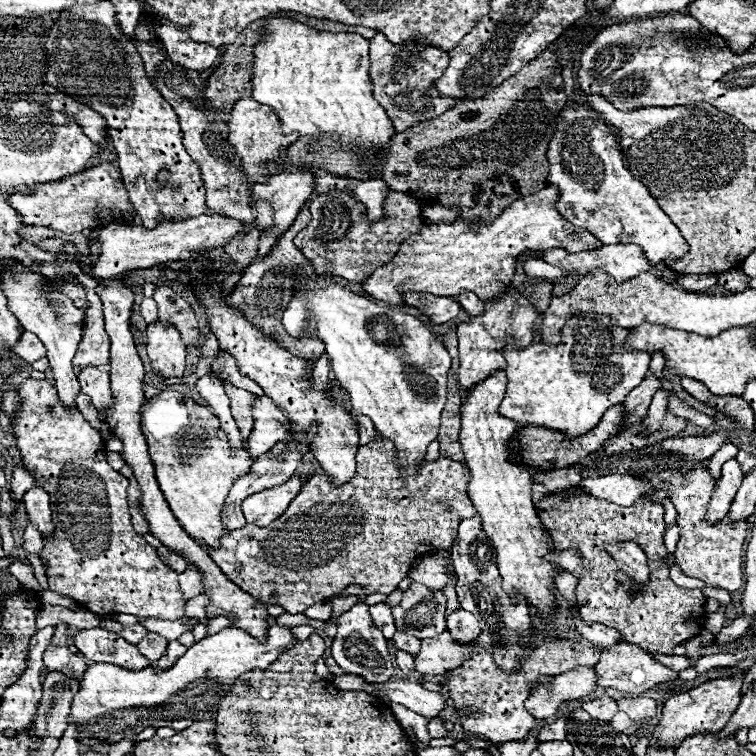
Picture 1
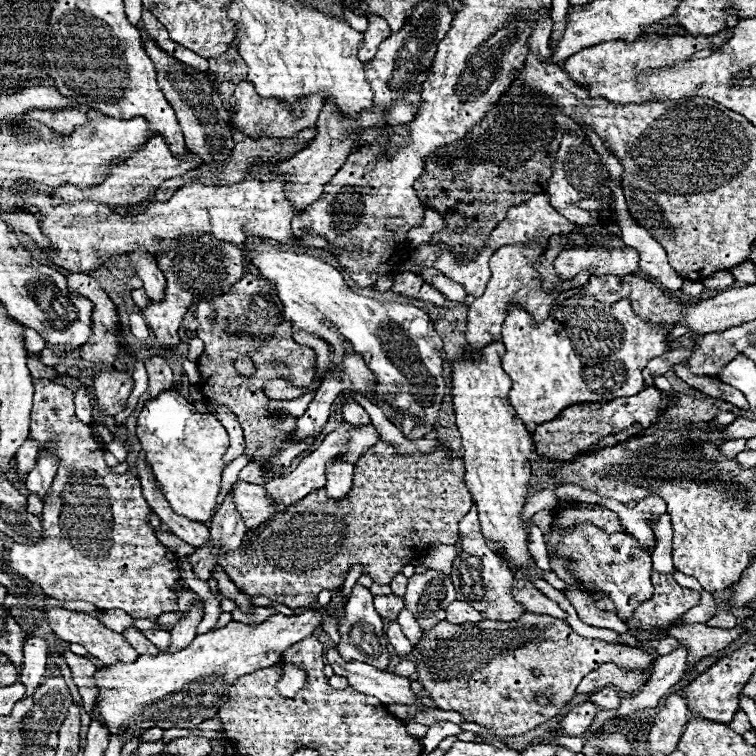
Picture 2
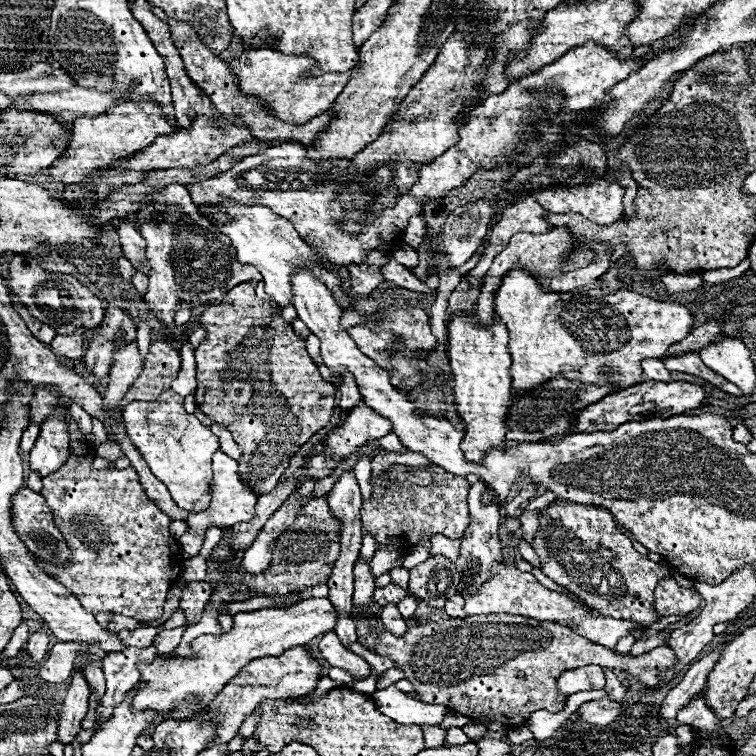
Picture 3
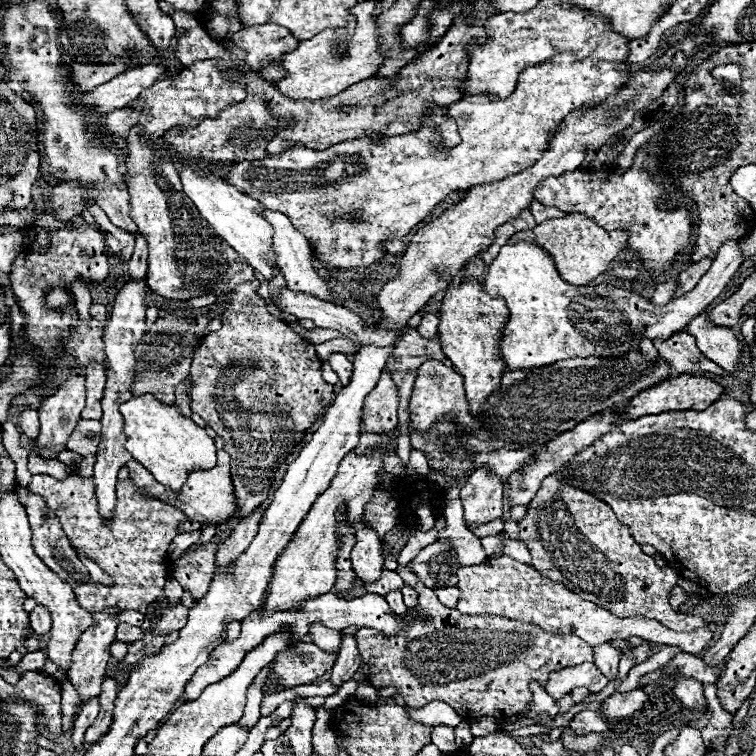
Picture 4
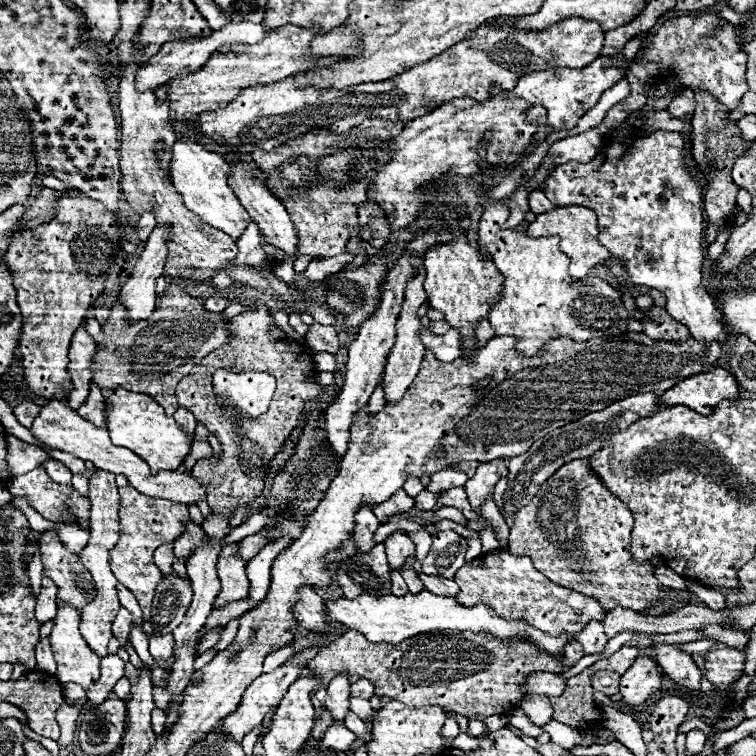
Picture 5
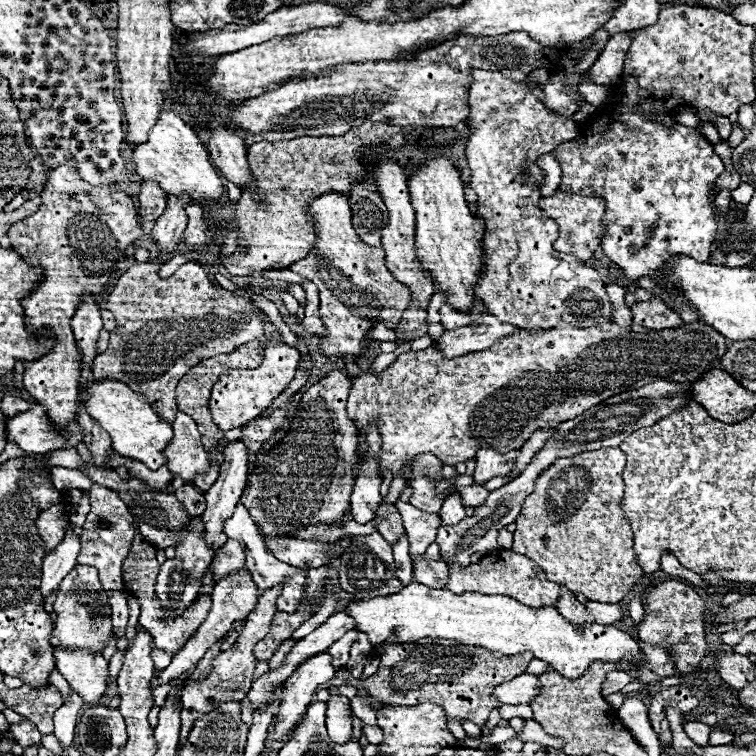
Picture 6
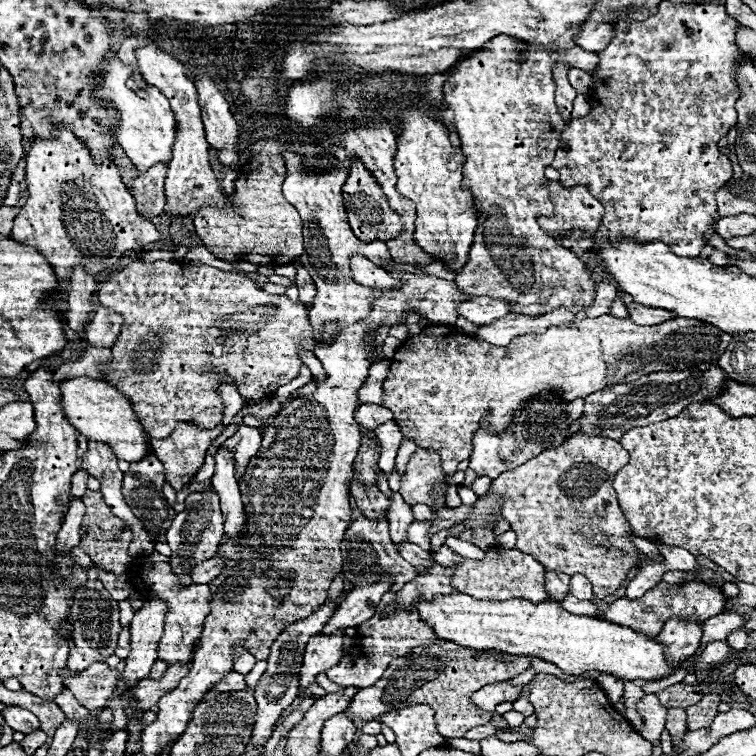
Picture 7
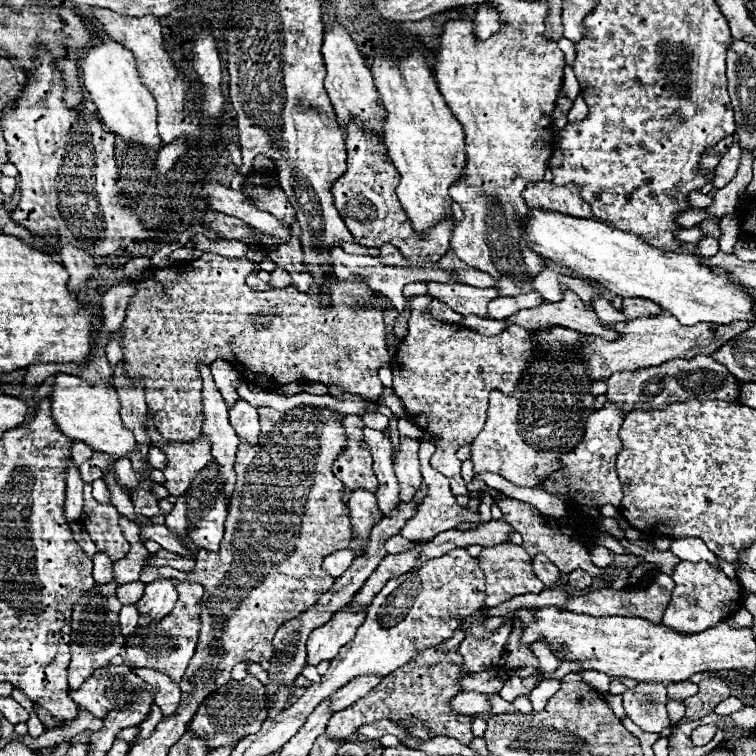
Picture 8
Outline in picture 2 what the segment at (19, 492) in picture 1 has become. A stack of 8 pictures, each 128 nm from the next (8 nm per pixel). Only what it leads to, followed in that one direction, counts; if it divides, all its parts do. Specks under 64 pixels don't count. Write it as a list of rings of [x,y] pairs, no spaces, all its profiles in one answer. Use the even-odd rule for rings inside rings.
[[[28,438],[20,450],[16,452],[16,468],[18,468],[18,478],[24,480],[28,476],[28,472],[32,470],[34,462],[38,456],[38,442],[34,442],[32,438]]]

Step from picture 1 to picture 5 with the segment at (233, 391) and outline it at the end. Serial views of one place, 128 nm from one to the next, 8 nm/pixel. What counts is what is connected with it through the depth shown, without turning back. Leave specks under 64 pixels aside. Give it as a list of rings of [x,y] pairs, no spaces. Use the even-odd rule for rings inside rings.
[[[254,304],[252,310],[246,310],[230,320],[232,338],[222,348],[210,352],[198,366],[192,368],[188,376],[184,376],[176,386],[176,398],[178,406],[190,410],[200,424],[212,432],[218,442],[222,444],[222,456],[220,458],[202,458],[194,464],[192,476],[206,488],[208,492],[208,504],[214,512],[226,512],[228,516],[234,514],[236,506],[240,504],[252,504],[264,490],[262,484],[262,472],[266,472],[266,466],[276,456],[292,428],[298,426],[298,418],[304,410],[304,402],[316,400],[316,396],[322,394],[322,386],[316,384],[316,368],[312,362],[312,350],[304,344],[284,340],[274,342],[270,340],[268,326],[272,326],[274,320],[268,314],[268,308],[262,304]],[[216,368],[226,370],[262,370],[276,378],[276,392],[272,398],[272,404],[268,412],[260,414],[258,418],[238,418],[234,420],[228,410],[224,410],[216,402],[216,394],[212,392],[212,374]]]

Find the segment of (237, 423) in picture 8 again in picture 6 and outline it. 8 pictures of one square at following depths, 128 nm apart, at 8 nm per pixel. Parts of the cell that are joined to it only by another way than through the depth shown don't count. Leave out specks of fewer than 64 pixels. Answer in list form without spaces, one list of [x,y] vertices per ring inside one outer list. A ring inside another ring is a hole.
[[[230,442],[226,448],[224,448],[224,462],[220,466],[220,476],[218,480],[212,484],[212,488],[204,494],[206,496],[206,510],[202,514],[202,520],[206,524],[206,530],[204,530],[204,538],[206,542],[210,542],[210,546],[214,548],[214,552],[218,552],[222,548],[222,544],[228,540],[224,534],[222,534],[222,522],[226,518],[230,518],[230,514],[234,512],[234,506],[236,502],[240,500],[242,496],[242,490],[246,488],[246,472],[248,472],[248,460],[250,460],[250,454],[248,454],[248,446],[244,442]]]

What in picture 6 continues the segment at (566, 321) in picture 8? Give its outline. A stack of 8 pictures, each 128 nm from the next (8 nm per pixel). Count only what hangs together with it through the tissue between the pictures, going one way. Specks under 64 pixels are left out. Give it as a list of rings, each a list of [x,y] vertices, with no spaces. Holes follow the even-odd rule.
[[[486,314],[486,316],[480,316],[478,320],[474,320],[470,326],[446,330],[444,336],[440,336],[438,342],[434,340],[432,346],[440,348],[446,358],[454,358],[454,356],[462,356],[468,352],[486,350],[486,348],[494,346],[494,342],[498,342],[500,338],[506,338],[520,330],[522,328],[504,324],[498,318],[494,318],[492,314]]]

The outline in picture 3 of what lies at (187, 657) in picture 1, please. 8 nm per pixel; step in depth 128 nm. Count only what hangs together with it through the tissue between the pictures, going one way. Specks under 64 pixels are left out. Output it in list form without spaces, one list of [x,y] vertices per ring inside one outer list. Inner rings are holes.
[[[308,598],[290,608],[262,608],[262,610],[254,610],[254,612],[238,612],[232,616],[232,620],[234,620],[234,628],[230,632],[224,632],[222,636],[204,634],[192,642],[192,648],[196,652],[194,660],[172,658],[170,654],[158,654],[152,664],[144,664],[144,662],[138,664],[140,678],[146,682],[146,686],[142,690],[138,690],[132,708],[136,712],[154,708],[158,712],[158,716],[162,716],[162,718],[190,718],[196,712],[204,710],[222,692],[222,688],[230,682],[230,678],[234,678],[250,660],[264,658],[264,656],[278,656],[284,650],[308,644],[318,634],[326,634],[326,632],[334,630],[338,612],[328,598]]]

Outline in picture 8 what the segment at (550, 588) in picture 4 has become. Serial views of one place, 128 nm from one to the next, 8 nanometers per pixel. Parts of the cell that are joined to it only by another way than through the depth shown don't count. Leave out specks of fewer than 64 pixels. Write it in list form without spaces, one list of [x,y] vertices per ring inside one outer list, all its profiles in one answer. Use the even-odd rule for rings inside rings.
[[[503,543],[496,546],[494,551],[482,551],[478,556],[478,561],[486,576],[486,606],[498,606],[518,594],[544,590],[544,584],[536,578],[536,574],[530,568],[532,558],[526,554],[526,550],[521,545]]]

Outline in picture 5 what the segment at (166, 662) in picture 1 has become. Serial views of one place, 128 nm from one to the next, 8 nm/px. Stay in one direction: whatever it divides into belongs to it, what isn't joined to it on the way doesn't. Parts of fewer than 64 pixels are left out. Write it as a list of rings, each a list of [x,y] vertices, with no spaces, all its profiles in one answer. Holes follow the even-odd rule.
[[[252,514],[252,516],[248,516],[240,526],[236,526],[232,532],[230,532],[230,536],[226,536],[228,540],[228,544],[232,544],[232,542],[238,542],[238,540],[242,540],[244,536],[248,536],[248,534],[256,534],[256,532],[260,532],[260,530],[264,530],[264,526],[270,522],[270,518],[266,516],[266,514]],[[190,518],[186,520],[186,530],[172,542],[174,546],[174,556],[180,558],[180,560],[188,560],[188,556],[200,548],[204,542],[204,530],[194,524]]]

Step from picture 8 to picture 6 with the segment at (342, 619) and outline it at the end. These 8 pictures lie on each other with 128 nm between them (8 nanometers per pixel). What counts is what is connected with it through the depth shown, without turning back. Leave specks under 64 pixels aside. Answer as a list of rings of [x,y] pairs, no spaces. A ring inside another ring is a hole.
[[[330,652],[310,656],[294,670],[294,674],[286,680],[286,688],[282,692],[280,712],[276,716],[278,724],[272,730],[272,740],[282,740],[294,726],[300,724],[312,700],[312,694],[318,690],[318,686],[334,678],[334,674],[336,668],[332,666]]]

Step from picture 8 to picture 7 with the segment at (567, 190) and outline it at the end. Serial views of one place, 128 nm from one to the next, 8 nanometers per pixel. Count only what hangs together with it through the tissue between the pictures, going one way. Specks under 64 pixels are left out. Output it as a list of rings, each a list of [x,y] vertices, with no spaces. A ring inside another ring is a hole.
[[[548,180],[544,186],[548,188],[550,202],[554,204],[552,216],[538,218],[546,234],[558,236],[568,230],[588,230],[592,234],[598,230],[604,208],[586,190],[586,186],[566,188],[554,180]]]

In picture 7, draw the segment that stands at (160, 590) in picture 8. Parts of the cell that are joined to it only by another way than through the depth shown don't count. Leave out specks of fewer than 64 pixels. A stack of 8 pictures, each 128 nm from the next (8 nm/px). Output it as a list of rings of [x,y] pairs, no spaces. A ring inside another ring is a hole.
[[[150,596],[144,600],[142,608],[136,610],[130,622],[130,644],[132,652],[126,658],[122,678],[126,682],[126,690],[136,686],[142,678],[148,676],[152,664],[156,662],[156,644],[164,630],[164,616],[168,612],[168,602],[158,596]]]

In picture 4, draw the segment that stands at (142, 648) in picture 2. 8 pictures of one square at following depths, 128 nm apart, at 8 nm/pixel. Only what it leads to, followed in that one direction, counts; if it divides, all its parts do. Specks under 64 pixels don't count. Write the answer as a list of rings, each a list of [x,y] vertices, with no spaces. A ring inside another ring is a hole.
[[[172,576],[168,577],[164,587],[164,596],[170,600],[172,606],[177,604],[183,595],[183,588]],[[120,622],[118,628],[116,628],[116,640],[118,642],[136,642],[142,638],[142,630],[138,626],[132,626],[132,624],[126,624],[126,622]]]

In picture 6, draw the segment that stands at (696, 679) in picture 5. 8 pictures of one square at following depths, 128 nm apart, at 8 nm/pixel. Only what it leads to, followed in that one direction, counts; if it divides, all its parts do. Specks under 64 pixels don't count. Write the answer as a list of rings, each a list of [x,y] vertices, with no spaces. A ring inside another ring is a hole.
[[[666,580],[656,584],[644,600],[644,618],[636,626],[638,638],[648,644],[668,644],[678,672],[694,672],[702,656],[706,654],[706,634],[704,634],[704,620],[708,616],[708,608],[694,592],[694,588],[682,580]]]

